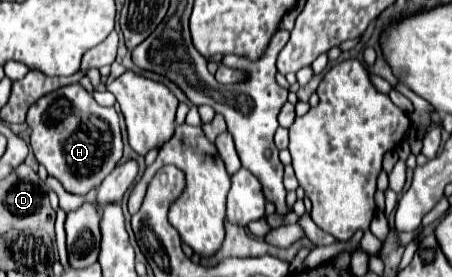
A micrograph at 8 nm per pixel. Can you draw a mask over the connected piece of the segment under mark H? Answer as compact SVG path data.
M72 83L40 97L26 115L32 129L30 147L48 175L56 177L68 193L86 195L98 187L118 165L124 151L120 117L114 107L100 107L94 97L80 85Z

